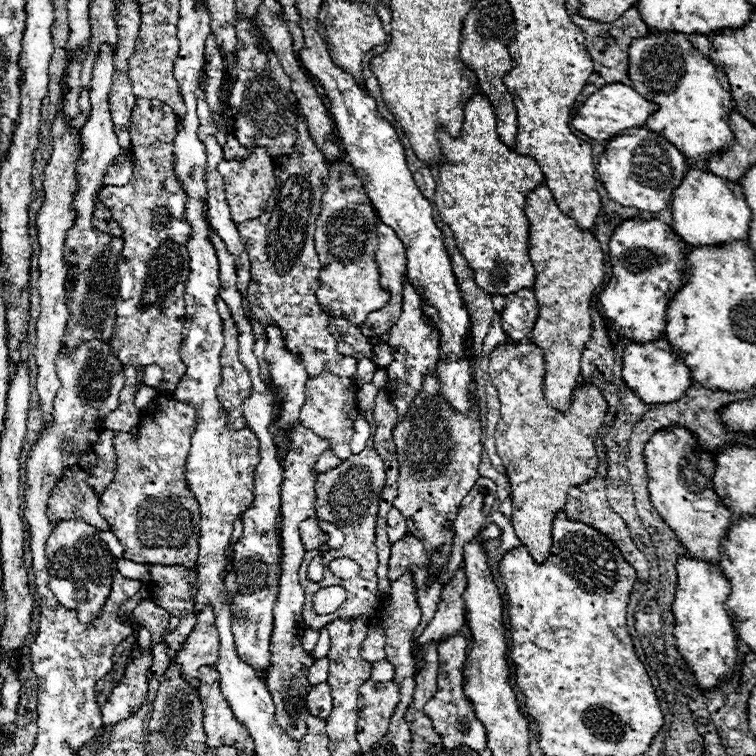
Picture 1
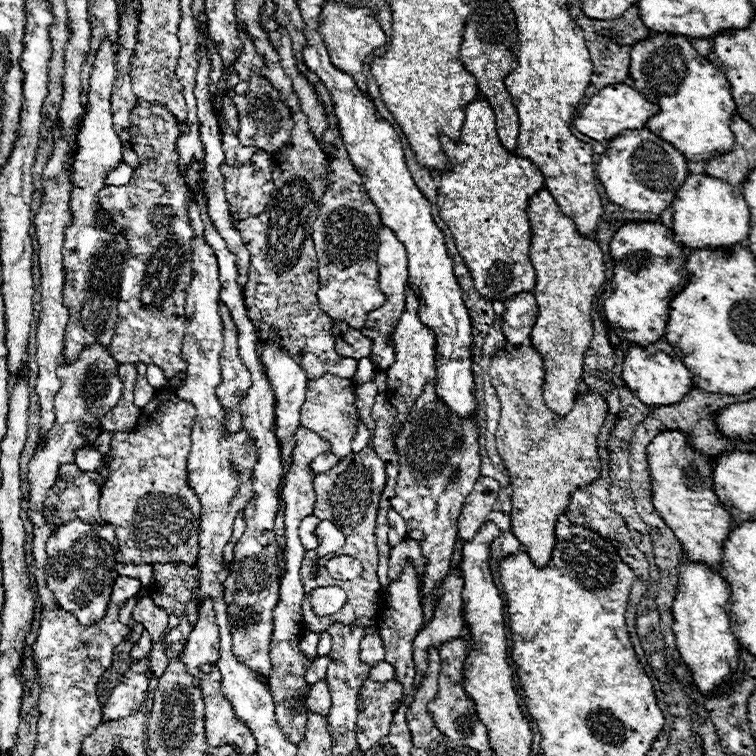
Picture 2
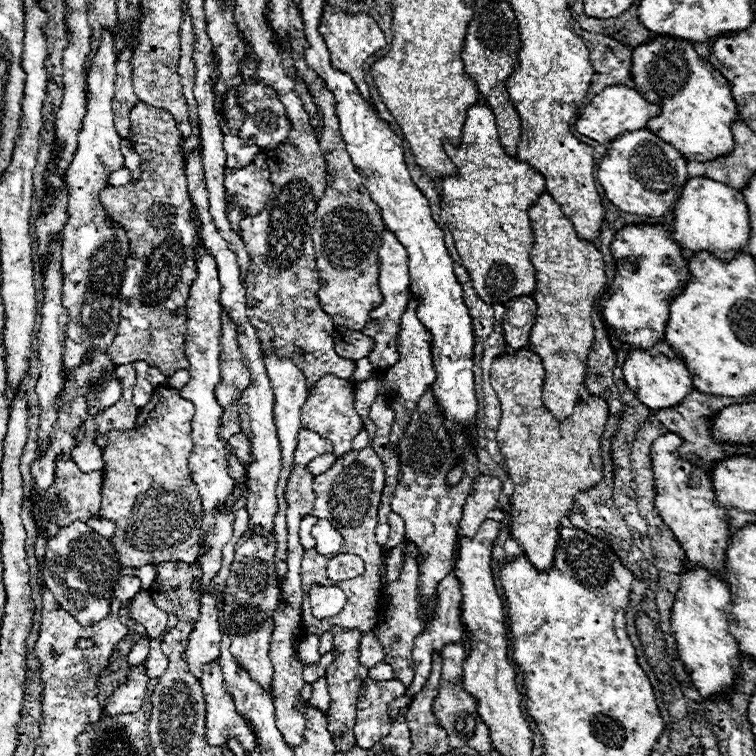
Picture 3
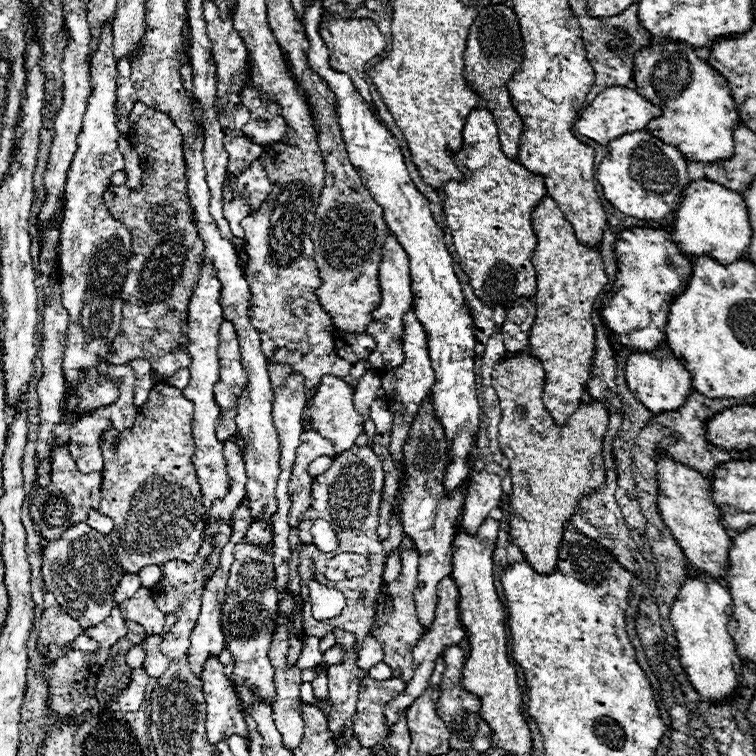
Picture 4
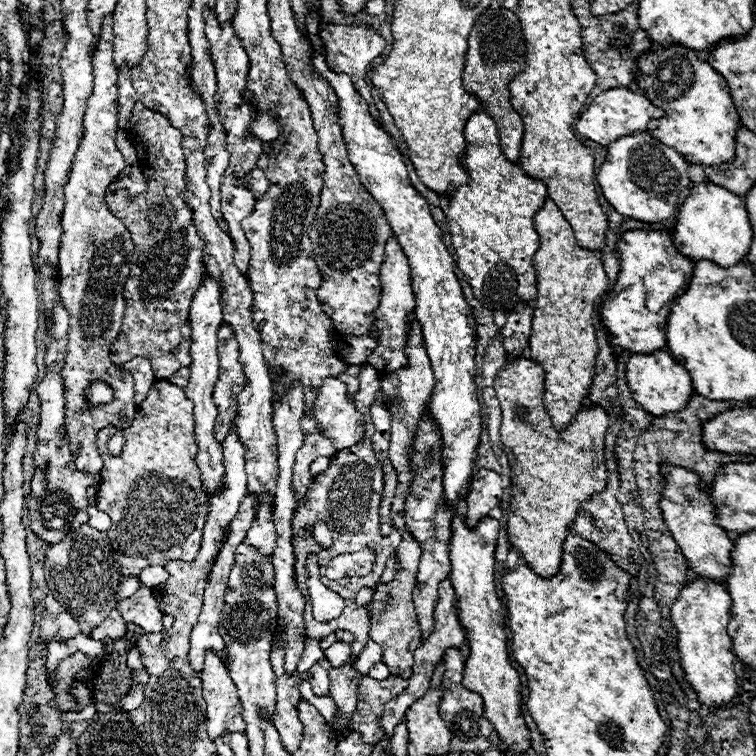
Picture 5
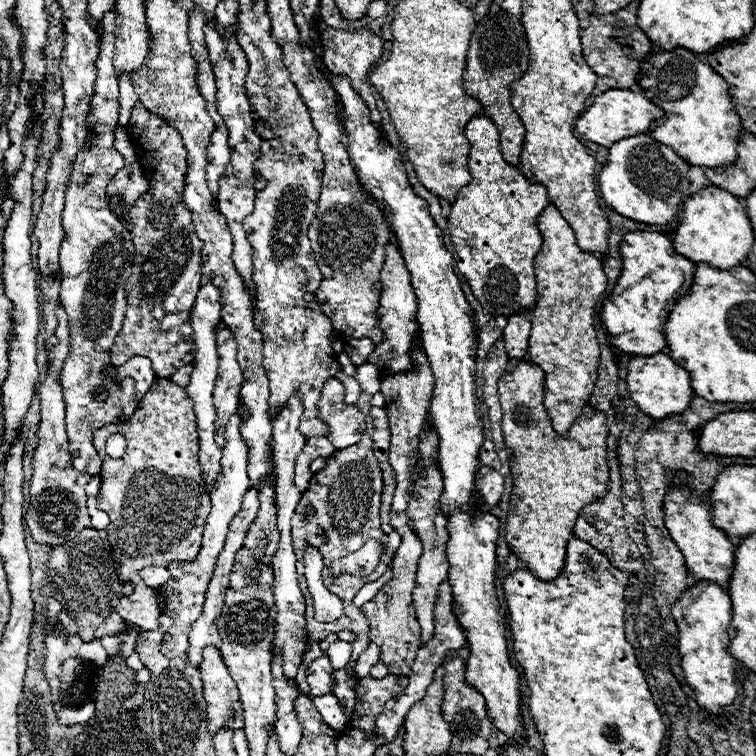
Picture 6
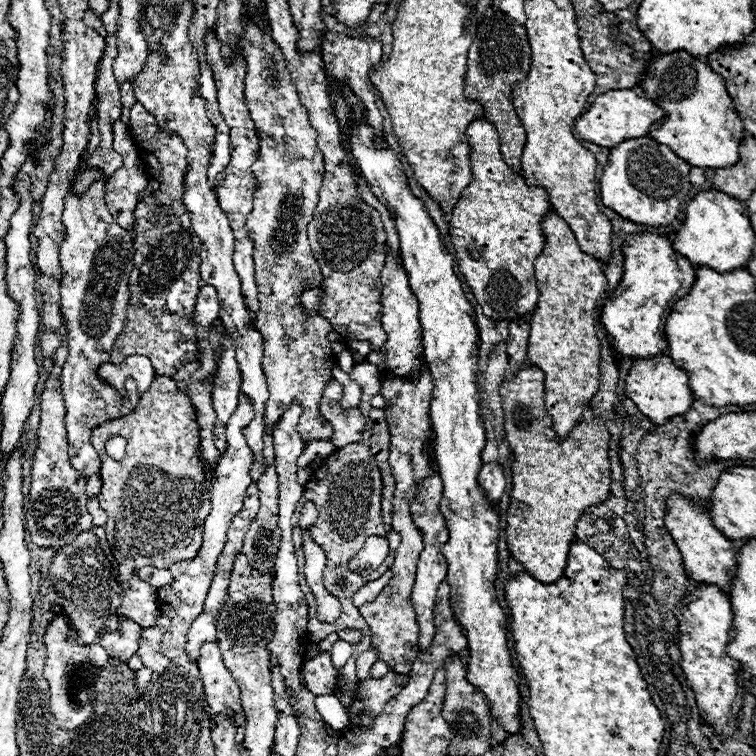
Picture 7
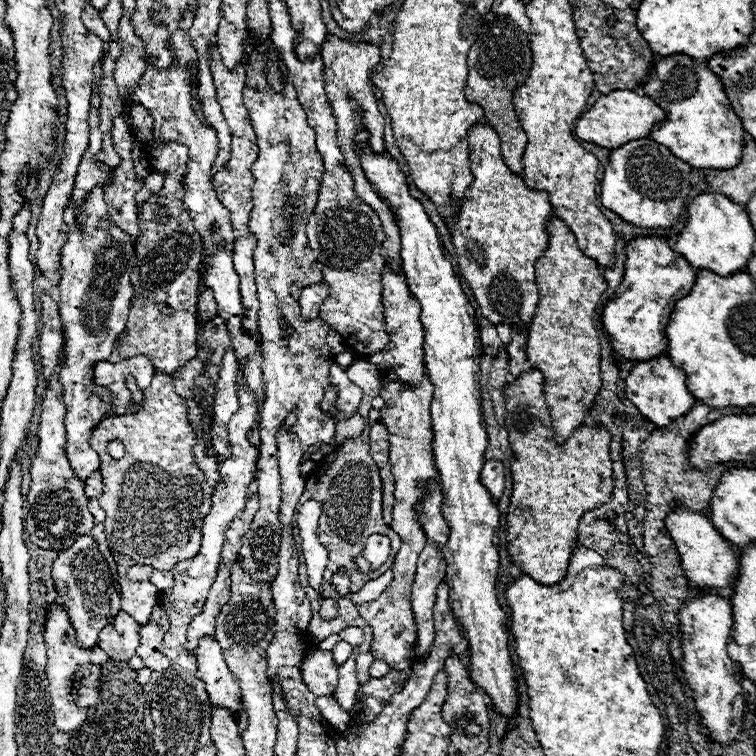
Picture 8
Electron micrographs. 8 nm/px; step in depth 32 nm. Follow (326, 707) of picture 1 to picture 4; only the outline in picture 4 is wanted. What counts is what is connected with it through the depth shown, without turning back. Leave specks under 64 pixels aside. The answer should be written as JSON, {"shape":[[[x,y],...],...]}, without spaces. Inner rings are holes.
{"shape":[[[326,670],[322,674],[318,674],[318,678],[312,682],[314,688],[314,698],[316,700],[326,700],[328,698],[328,678],[326,678]]]}

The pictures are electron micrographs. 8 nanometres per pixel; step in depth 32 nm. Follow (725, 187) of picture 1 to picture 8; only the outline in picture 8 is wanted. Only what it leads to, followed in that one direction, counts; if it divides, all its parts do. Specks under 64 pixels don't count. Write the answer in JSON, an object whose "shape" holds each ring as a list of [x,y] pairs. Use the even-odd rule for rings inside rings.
{"shape":[[[702,192],[688,204],[686,210],[688,210],[688,220],[684,230],[678,234],[674,250],[682,254],[690,266],[706,268],[720,276],[746,270],[754,244],[754,228],[750,224],[746,208],[732,202],[724,194]]]}

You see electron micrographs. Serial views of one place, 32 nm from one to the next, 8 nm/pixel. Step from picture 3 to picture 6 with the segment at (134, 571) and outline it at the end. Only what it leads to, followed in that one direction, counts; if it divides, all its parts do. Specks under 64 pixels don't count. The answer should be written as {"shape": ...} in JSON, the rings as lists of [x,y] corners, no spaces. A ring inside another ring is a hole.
{"shape":[[[148,566],[148,568],[140,570],[140,578],[152,588],[168,582],[168,576],[170,576],[170,572],[166,572],[166,568],[160,568],[160,566]]]}

